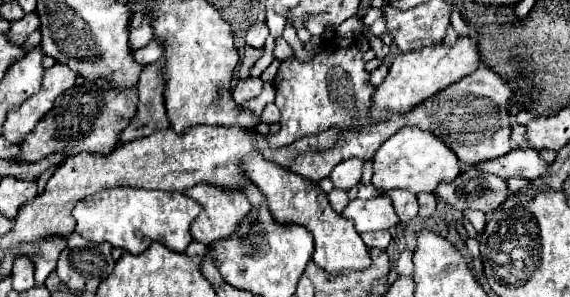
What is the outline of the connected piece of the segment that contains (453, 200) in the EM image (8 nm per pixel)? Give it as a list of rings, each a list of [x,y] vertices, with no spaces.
[[[470,168],[454,182],[438,186],[436,194],[456,210],[496,210],[508,196],[506,180]]]

